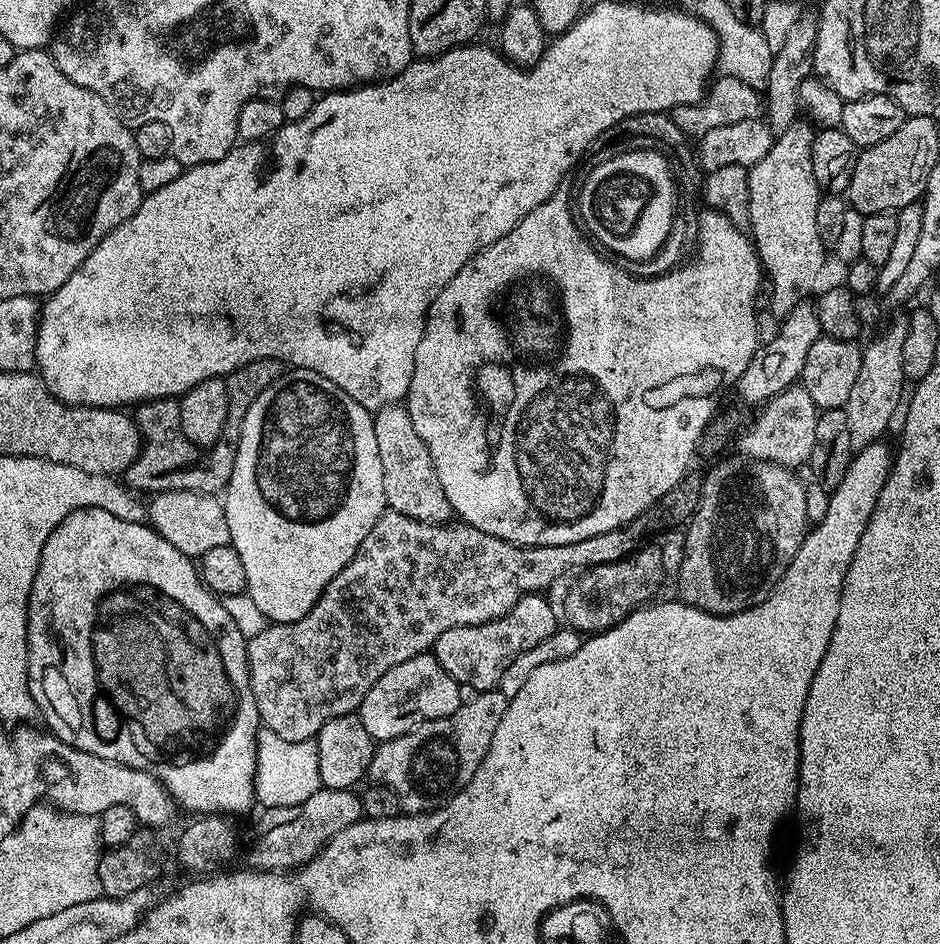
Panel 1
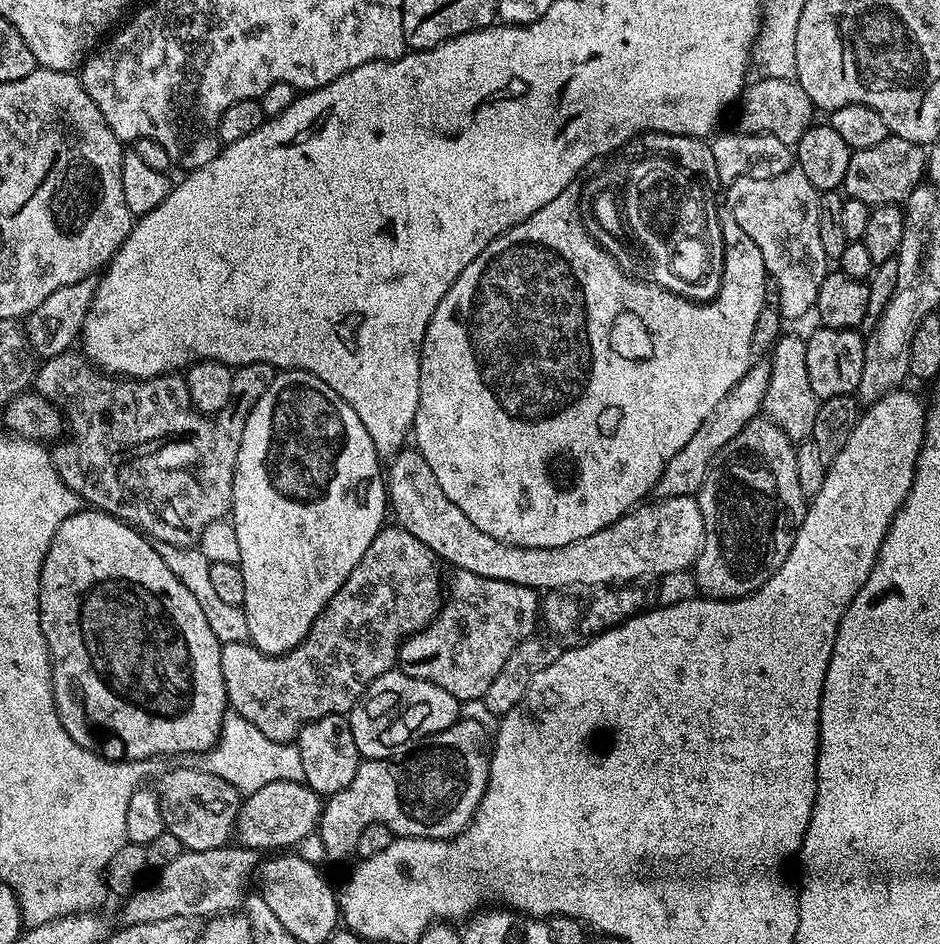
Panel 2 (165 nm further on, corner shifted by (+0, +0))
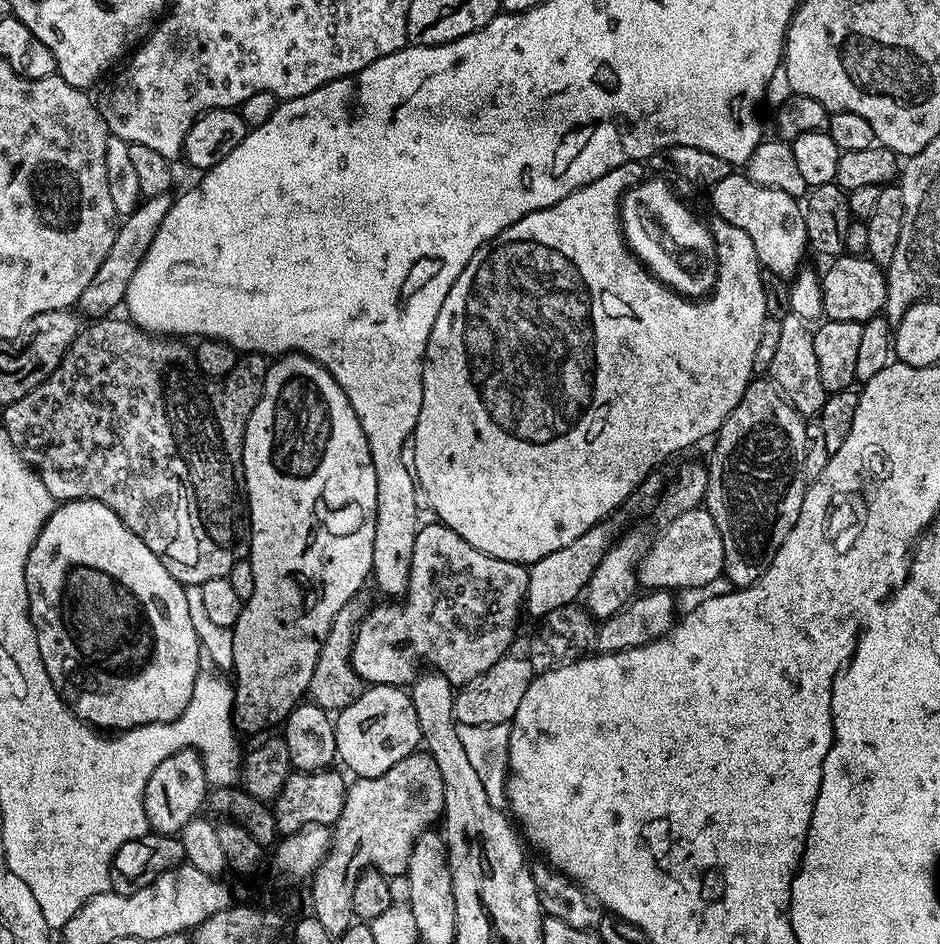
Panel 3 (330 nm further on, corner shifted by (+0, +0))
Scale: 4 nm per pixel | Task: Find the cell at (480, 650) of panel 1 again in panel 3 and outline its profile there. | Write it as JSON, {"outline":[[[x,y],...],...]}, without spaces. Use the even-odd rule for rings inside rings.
{"outline":[[[439,522],[421,523],[414,538],[414,555],[410,558],[410,582],[400,602],[384,602],[369,607],[368,614],[356,632],[352,643],[352,668],[365,685],[411,685],[427,666],[442,673],[450,683],[459,686],[486,674],[506,655],[516,636],[516,623],[525,607],[529,569],[518,562],[506,562],[474,550],[454,530]]]}

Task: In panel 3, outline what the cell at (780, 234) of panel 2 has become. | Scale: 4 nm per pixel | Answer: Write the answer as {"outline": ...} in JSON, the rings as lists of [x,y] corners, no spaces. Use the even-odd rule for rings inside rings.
{"outline":[[[734,170],[726,178],[722,178],[722,182],[711,188],[710,196],[712,208],[719,219],[750,234],[750,242],[754,242],[760,267],[765,273],[773,272],[776,276],[791,278],[800,271],[805,263],[804,251],[807,253],[810,245],[804,209],[797,197],[782,190],[774,190],[770,186],[758,186],[758,182],[754,182],[740,170]]]}

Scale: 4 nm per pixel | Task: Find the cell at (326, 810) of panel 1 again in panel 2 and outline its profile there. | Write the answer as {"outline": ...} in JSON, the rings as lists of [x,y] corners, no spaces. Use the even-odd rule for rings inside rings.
{"outline":[[[225,846],[197,852],[181,850],[178,858],[174,858],[174,862],[170,862],[155,873],[152,879],[156,880],[149,879],[123,901],[123,923],[158,922],[162,918],[179,916],[211,918],[235,909],[232,907],[235,904],[237,907],[241,903],[242,893],[245,891],[243,888],[248,884],[248,875],[251,872],[253,875],[257,871],[256,856],[258,856],[257,849],[239,846]]]}

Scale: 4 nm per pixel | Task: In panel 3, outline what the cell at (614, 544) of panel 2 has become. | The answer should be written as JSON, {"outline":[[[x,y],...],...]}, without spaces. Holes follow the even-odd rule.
{"outline":[[[707,507],[691,508],[677,513],[660,532],[652,545],[645,547],[638,565],[638,580],[648,590],[704,588],[724,576],[722,534],[710,518]]]}

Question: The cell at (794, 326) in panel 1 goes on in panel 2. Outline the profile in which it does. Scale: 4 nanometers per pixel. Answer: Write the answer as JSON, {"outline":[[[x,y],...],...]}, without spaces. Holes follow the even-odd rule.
{"outline":[[[753,363],[747,374],[728,391],[726,398],[722,398],[722,402],[714,406],[710,418],[706,418],[706,422],[702,422],[702,426],[694,430],[694,438],[690,438],[690,442],[686,442],[686,446],[682,446],[682,450],[678,450],[678,454],[674,454],[670,462],[666,462],[666,470],[658,478],[654,489],[659,499],[696,496],[699,493],[700,487],[708,477],[708,469],[712,467],[717,454],[724,449],[726,442],[733,440],[751,420],[761,415],[771,373],[771,363]]]}

